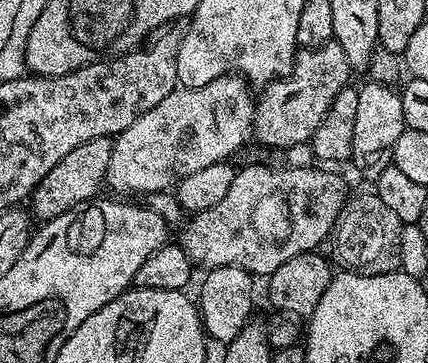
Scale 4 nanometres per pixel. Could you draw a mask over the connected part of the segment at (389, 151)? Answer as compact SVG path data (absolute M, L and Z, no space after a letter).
M366 82L358 88L356 122L352 129L352 154L349 163L370 182L377 181L378 175L394 162L396 138L406 129L404 106L397 87L389 84Z

